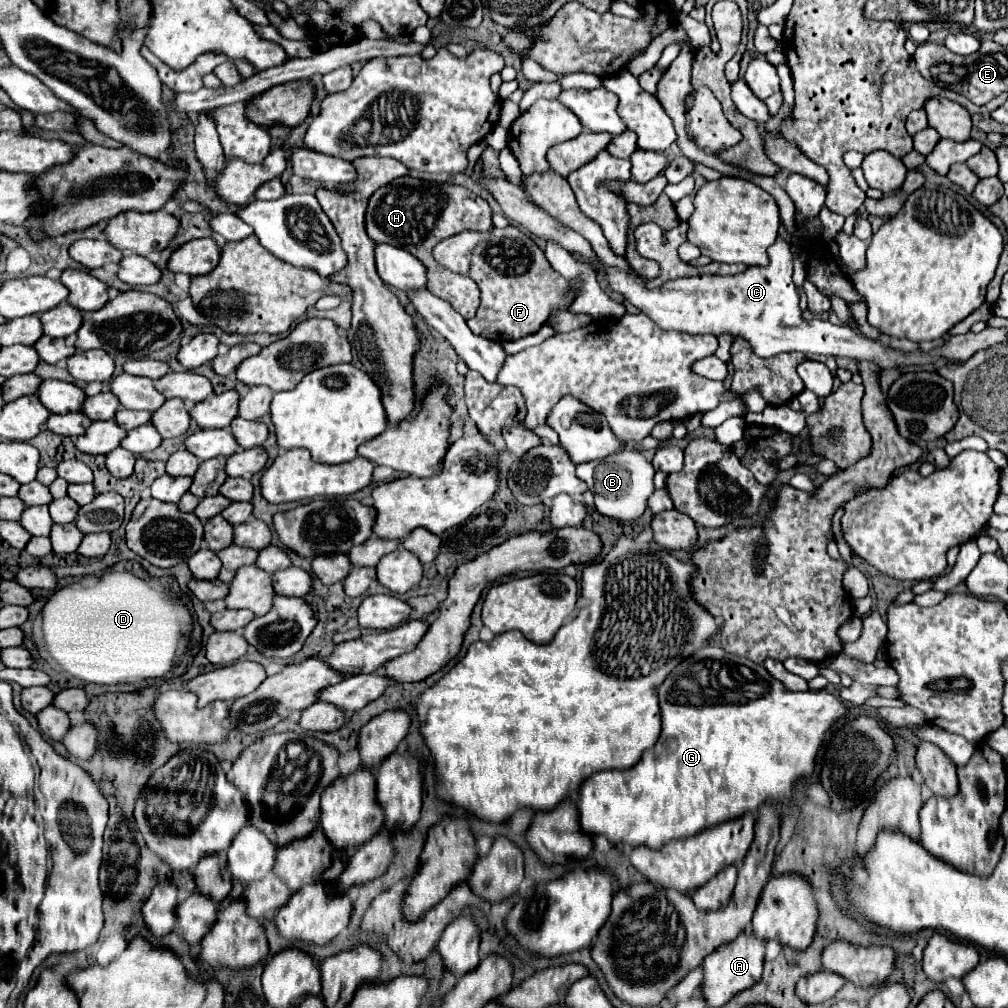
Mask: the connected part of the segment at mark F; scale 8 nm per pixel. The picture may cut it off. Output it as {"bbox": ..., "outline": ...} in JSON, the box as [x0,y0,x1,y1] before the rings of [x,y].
{"bbox":[432,226,574,342],"outline":[[[508,226],[504,230],[492,228],[490,232],[468,232],[468,230],[460,232],[456,236],[450,236],[448,240],[442,240],[440,244],[436,244],[436,248],[432,250],[432,256],[440,266],[444,266],[456,274],[466,274],[478,284],[478,288],[482,292],[480,308],[474,318],[466,320],[466,324],[476,336],[484,336],[488,340],[508,342],[508,340],[518,340],[526,334],[534,334],[546,324],[550,312],[556,306],[572,304],[572,300],[574,300],[574,292],[572,292],[568,280],[564,280],[558,272],[552,272],[552,266],[548,264],[544,252],[518,226]]]}

